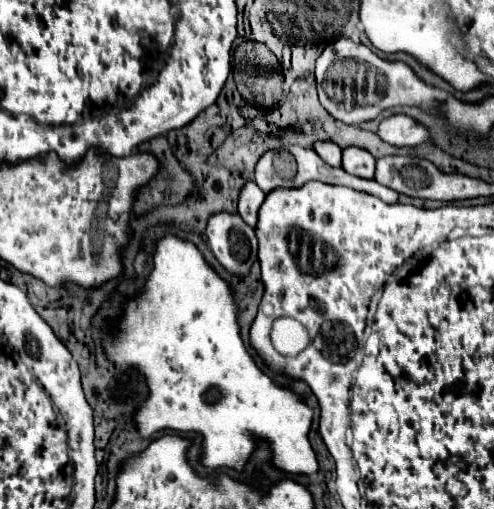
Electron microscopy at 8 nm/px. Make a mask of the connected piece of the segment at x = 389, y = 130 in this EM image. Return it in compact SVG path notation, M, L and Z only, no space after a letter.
M393 114L385 118L377 130L381 140L393 144L393 146L419 146L423 142L431 140L429 130L415 122L407 114Z

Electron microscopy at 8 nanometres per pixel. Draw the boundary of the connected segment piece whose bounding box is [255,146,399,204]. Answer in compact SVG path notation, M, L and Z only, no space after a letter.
M283 146L279 150L269 150L261 156L261 160L257 162L257 168L255 168L255 182L257 186L267 194L269 190L273 188L299 188L303 186L305 182L309 180L321 180L325 184L341 184L341 186L349 186L353 190L359 190L359 192L367 192L367 194L373 194L377 198L381 198L383 202L387 204L395 204L397 202L397 192L387 188L387 186L381 186L377 180L361 180L357 176L349 176L343 168L335 168L335 166L329 166L325 164L315 150L307 150L307 148L301 148L301 146Z

